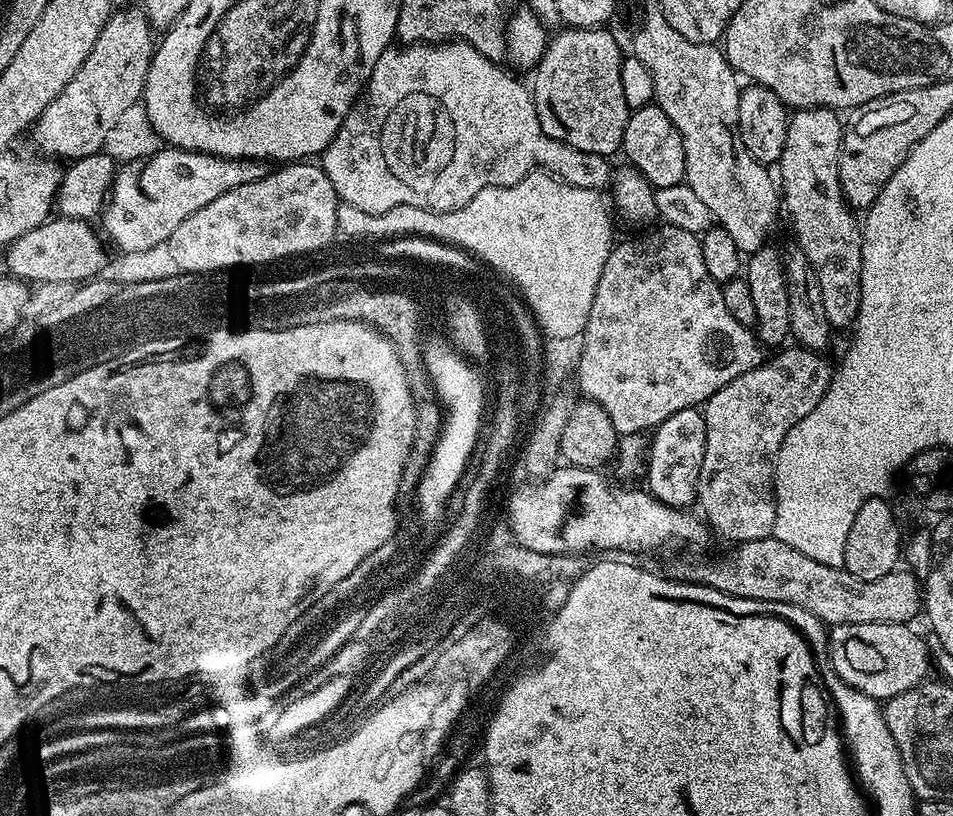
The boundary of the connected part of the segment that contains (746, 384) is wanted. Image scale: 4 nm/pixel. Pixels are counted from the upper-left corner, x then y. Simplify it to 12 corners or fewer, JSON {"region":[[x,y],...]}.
{"region":[[799,346],[702,408],[696,498],[715,535],[772,535],[774,461],[833,365]]}

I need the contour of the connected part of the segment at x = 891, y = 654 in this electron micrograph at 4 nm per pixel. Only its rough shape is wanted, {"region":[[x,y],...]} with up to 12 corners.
{"region":[[834,624],[840,679],[887,702],[929,679],[908,624]]}

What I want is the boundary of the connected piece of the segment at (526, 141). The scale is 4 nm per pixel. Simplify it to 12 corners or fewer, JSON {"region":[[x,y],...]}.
{"region":[[465,40],[389,46],[322,154],[341,201],[453,212],[609,157]]}

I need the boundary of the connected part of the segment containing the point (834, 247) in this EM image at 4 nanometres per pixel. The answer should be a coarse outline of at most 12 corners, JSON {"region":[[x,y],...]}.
{"region":[[791,113],[782,208],[833,329],[862,302],[857,213],[840,181],[841,117]]}

